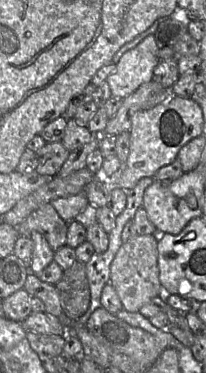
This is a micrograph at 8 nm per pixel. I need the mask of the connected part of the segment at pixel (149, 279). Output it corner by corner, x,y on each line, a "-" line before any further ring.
154,234
136,235
123,242
110,265
110,284
117,292
123,309
139,312
140,308
161,293
158,269
158,239

